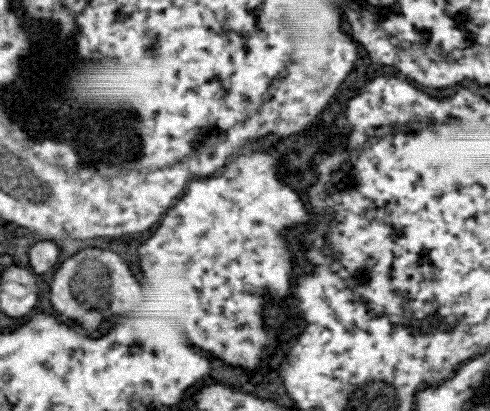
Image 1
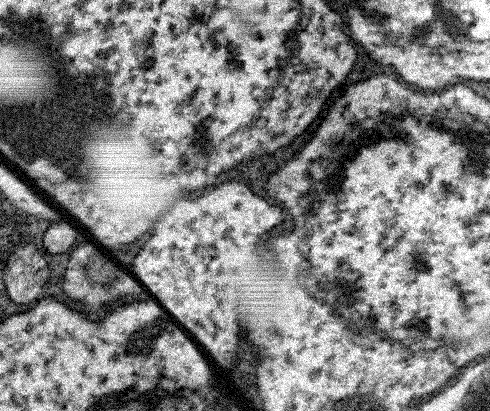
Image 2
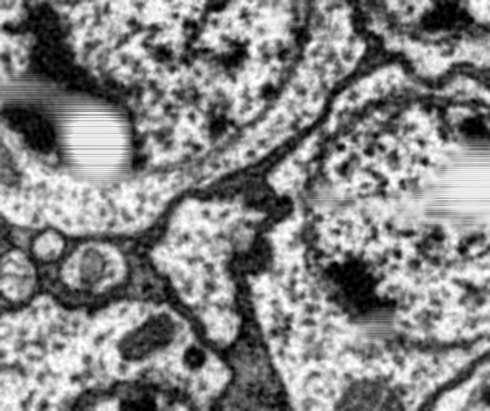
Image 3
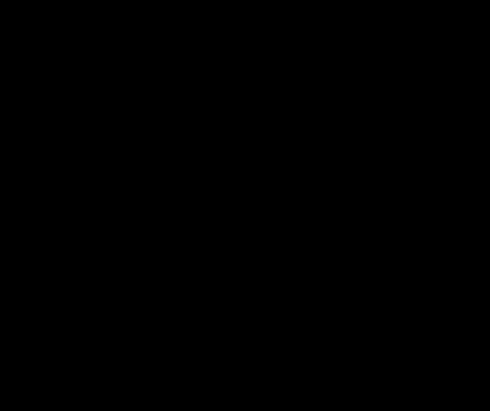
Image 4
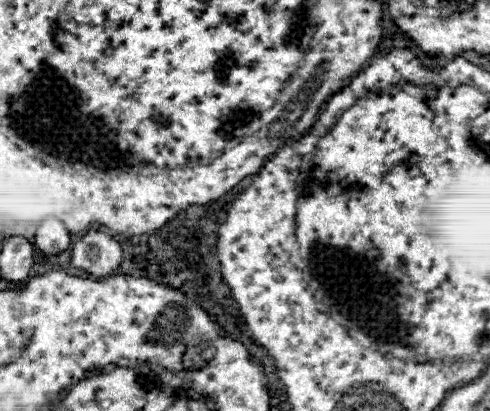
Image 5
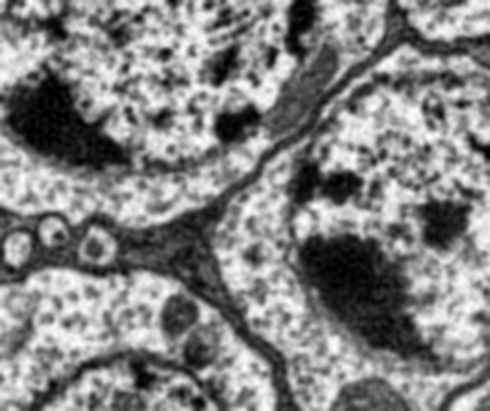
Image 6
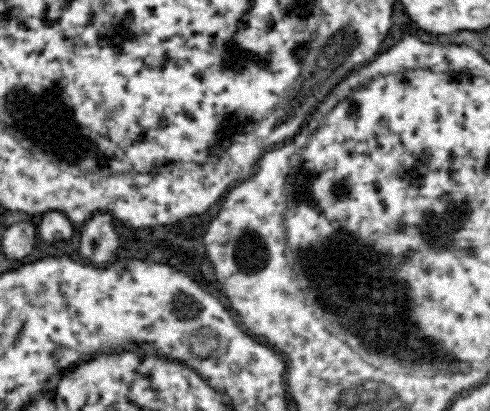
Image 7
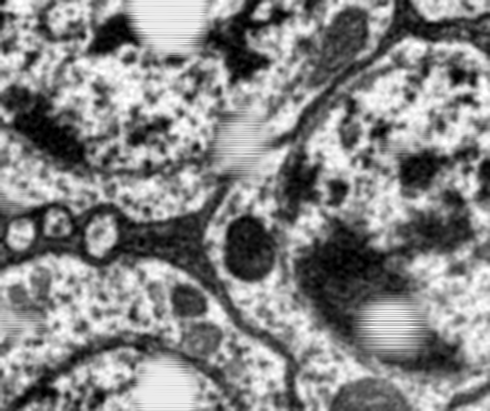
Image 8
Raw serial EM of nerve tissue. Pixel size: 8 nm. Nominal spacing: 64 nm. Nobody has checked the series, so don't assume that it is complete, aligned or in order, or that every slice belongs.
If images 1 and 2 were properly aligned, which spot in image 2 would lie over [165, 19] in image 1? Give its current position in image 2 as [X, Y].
[156, 28]

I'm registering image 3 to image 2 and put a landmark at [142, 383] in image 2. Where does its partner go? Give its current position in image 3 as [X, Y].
[137, 388]

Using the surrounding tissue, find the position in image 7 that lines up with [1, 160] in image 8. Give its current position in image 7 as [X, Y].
[1, 160]

